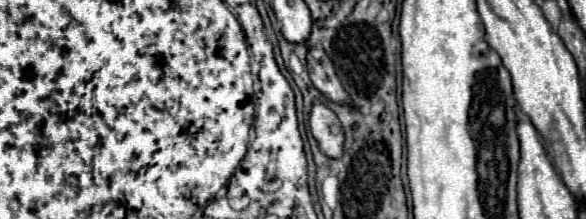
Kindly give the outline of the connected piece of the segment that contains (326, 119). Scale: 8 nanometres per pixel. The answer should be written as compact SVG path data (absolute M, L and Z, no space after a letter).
M314 103L312 111L310 111L310 131L312 131L314 139L318 141L320 151L326 157L330 157L330 159L342 157L344 131L342 131L338 117L324 103Z

